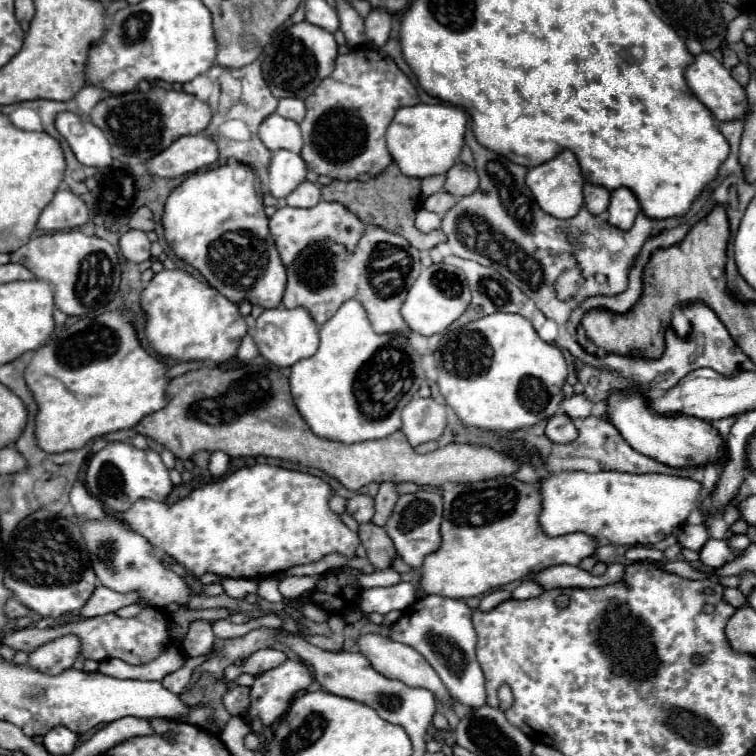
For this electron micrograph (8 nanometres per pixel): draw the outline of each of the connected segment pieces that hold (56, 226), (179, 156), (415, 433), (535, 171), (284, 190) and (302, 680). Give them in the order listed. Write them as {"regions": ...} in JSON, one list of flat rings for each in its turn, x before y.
{"regions":[[[61,187,53,201,43,209,37,229,41,231,73,231,89,221,89,207,71,189]],[[205,133,187,135,177,139,171,147,151,157,145,165,151,175,169,179,181,177,197,171,203,165,211,165,219,159,217,145,213,139,207,139]],[[433,397,411,399,411,403,403,409,401,417,403,417,401,431,407,435,413,447,417,447,419,443,437,441,447,427,445,405,439,405]],[[563,151,555,159,529,169,529,173,527,173,527,187,531,189,535,201,539,203,539,207,543,211,547,211,549,215,553,215,557,219,571,219,579,213,579,209,583,207,583,183,585,183,585,179,583,179,579,163,571,151]],[[279,149,273,153,269,171,267,171,267,189,273,197,281,199,287,197,295,187,299,187,303,181,307,181,307,165,303,163,301,155]],[[285,661,283,665,259,675,251,687,251,707,247,709,247,717,253,719,253,717,259,717,265,725,271,725,275,723,283,711,287,711,291,699,299,693,299,691,305,691,307,687,311,685,311,673,309,669,301,663,301,661]]]}

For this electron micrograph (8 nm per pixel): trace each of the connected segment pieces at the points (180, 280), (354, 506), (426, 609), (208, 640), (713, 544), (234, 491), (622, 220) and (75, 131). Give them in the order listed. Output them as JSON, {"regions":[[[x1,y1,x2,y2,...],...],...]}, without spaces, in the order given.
{"regions":[[[165,269,165,271,157,273,141,293,141,307,147,313,145,339,147,339,149,347,163,359,211,361,215,365,223,365,237,355,239,343,247,335,245,317,239,315,239,309,235,303,225,299,219,291,215,291,207,283,201,283,195,277,191,277,189,273,179,271,179,269,173,269,173,271]],[[355,495,347,501,347,513,357,523,369,523,373,517,373,499,369,495]],[[441,595,417,599,403,611,401,619,391,625,389,639,419,651,437,671,455,701,467,707,481,707,485,703,485,677,475,657,477,633,471,623,471,609,461,599,449,599]],[[197,619,189,625,189,631,183,639,183,653,187,657,205,655,213,649,213,643,215,643,215,633,211,629,211,623]],[[709,539,703,545,703,549,699,551,699,555,701,555,701,563,709,569,719,569,727,561,735,559,735,555,733,555,731,547,727,545,727,541,719,541,719,539]],[[257,463,257,465,251,465,251,467,243,467,235,473,231,473,229,477,221,479,221,481,215,481,215,483,209,483,201,489,195,489,191,491,189,497,177,501,175,505,167,505,167,503,159,503,159,501,151,501,151,499,139,499,135,503,135,507,131,507,131,511,127,511,123,515,123,519,131,525,131,529,135,529,139,535,143,535,155,549,161,549,165,551,167,555,171,555,179,565,183,565,187,571,191,571,195,577,203,577,205,573,215,573,215,575,221,575,221,577,231,577,231,579,237,579,237,577,245,577,245,579,265,579,265,577,271,577,271,575,277,575,281,571,287,571,289,567,295,567,295,565,301,565,301,563,313,563,313,561,319,561,321,557,337,551,337,553,343,553,347,557,355,557,355,549,359,547,359,537,357,533,353,533,351,529,347,529,339,515,335,515,329,507,327,507,327,501,331,497,331,487,315,477,315,475,309,475,309,473,301,473,301,471,289,471,289,469,283,469,283,467,275,467,275,465,265,465,265,463]],[[625,187,615,189,611,193,611,203,607,209,607,221,617,229,629,231,633,227,633,221,635,221,639,209,641,209,639,201,629,189,625,189]],[[63,111,55,119,55,127,59,135,69,143,79,163,97,169,111,165,109,141,91,121,83,121,77,113]]]}

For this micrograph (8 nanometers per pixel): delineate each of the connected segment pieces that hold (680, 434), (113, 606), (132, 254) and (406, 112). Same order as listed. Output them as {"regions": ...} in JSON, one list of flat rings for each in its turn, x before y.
{"regions":[[[635,391,613,393,607,401,607,417,611,423,615,423,615,427,619,427,619,433,623,435,623,439,627,439,627,443,631,443,631,447,635,447,635,451,663,465,685,469,709,463,725,463,723,437,711,423,687,415,661,417,655,411,651,411,645,403,645,397,635,395]],[[99,585,93,593,93,597,77,611,77,613,67,613,59,619,53,619,53,625,59,625,59,623,67,623,71,617,75,615,81,615,81,617,97,617,97,615,105,615,105,613,113,613,125,605,131,605,131,603,137,603,139,601,139,593,137,591,129,591,129,593,119,593,119,591,113,591,109,587,103,587]],[[135,229,127,231,119,239,119,247,121,247,123,257,131,263,141,263,141,261,151,259,151,253,149,253,151,241,147,239,147,235,143,231,135,231]],[[413,105,413,107,401,107,397,109,389,129,387,129,387,151,391,153,393,161,399,165,403,175,409,177,417,177,417,179,425,179,425,177,433,177,433,175,445,175,459,159,461,149,465,145,463,135,465,135,465,125,467,125,467,113,461,107,455,105]]]}

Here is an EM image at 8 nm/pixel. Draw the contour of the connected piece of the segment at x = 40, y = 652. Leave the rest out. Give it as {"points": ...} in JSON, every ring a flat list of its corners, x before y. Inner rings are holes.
{"points":[[67,635,43,647,37,647,33,653,29,653,27,667,47,675,59,675,73,667,77,655,79,655,79,639]]}

